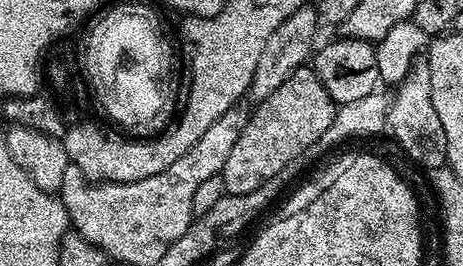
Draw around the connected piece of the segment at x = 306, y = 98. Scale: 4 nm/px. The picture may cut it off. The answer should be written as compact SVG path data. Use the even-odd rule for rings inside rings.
M303 69L292 73L284 85L264 101L264 105L253 108L249 112L244 129L228 161L224 161L221 176L226 186L227 195L243 195L252 193L264 185L264 181L272 181L284 165L302 159L305 151L314 148L316 141L332 125L336 114L334 102L328 97L320 85L317 74L313 70Z

